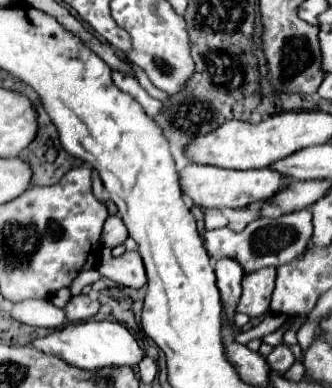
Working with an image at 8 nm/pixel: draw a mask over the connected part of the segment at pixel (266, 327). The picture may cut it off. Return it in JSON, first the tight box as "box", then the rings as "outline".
{"box":[236,313,287,345],"outline":[[[267,313],[264,319],[256,325],[256,327],[252,327],[248,333],[240,333],[238,337],[236,337],[236,341],[238,343],[242,343],[242,345],[246,345],[250,339],[254,338],[262,338],[274,331],[280,329],[280,327],[287,320],[287,316],[279,314],[275,315],[274,313]]]}

